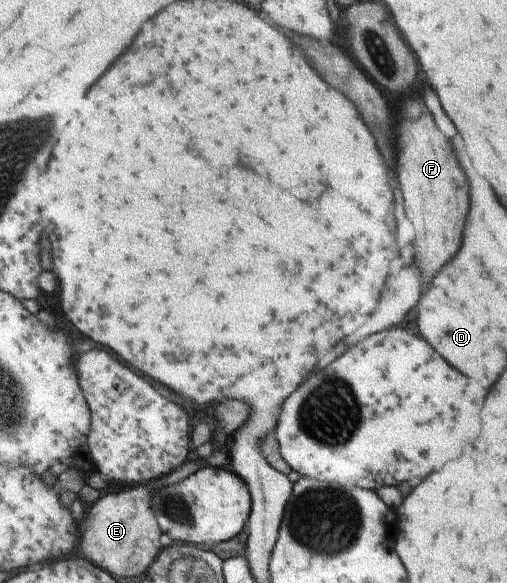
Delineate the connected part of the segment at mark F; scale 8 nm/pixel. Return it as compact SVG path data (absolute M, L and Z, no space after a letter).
M406 98L393 105L402 116L395 123L395 172L404 196L404 214L414 231L414 262L420 272L421 292L436 270L458 250L469 209L469 184L450 143L438 132L424 103Z

